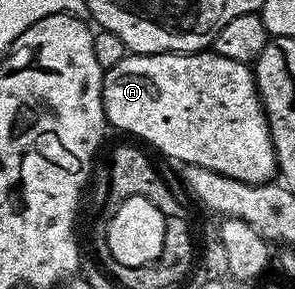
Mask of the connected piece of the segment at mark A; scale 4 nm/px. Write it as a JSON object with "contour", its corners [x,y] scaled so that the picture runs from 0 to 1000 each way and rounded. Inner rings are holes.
{"contour":[[[576,183],[566,190],[454,190],[427,187],[403,225],[353,249],[342,277],[342,332],[356,381],[356,422],[373,443],[400,439],[437,467],[454,467],[481,498],[508,495],[532,522],[549,522],[573,550],[603,550],[614,571],[715,585],[756,612],[783,612],[797,626],[827,633],[908,633],[942,602],[939,533],[925,512],[925,478],[912,457],[912,408],[898,398],[898,370],[885,360],[885,329],[871,318],[864,246],[841,218],[783,211],[753,190],[719,183]]]}

